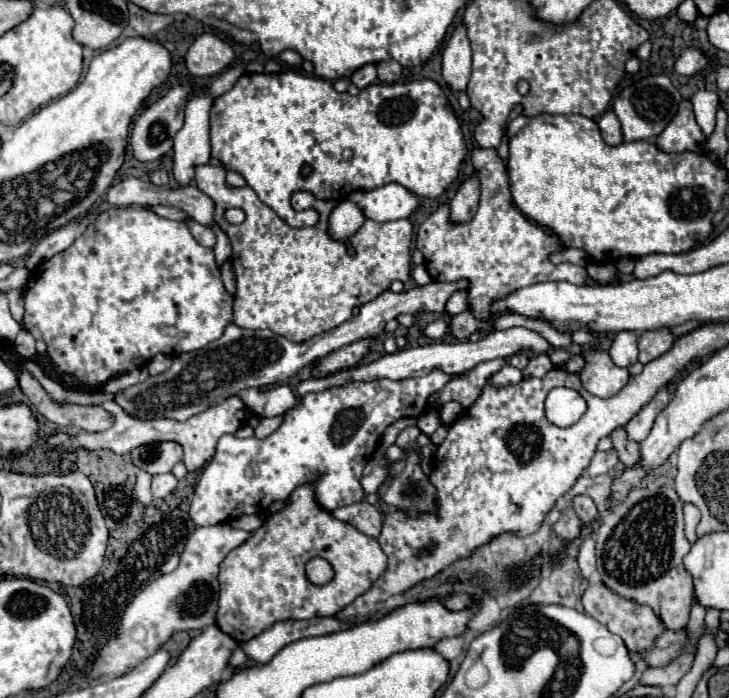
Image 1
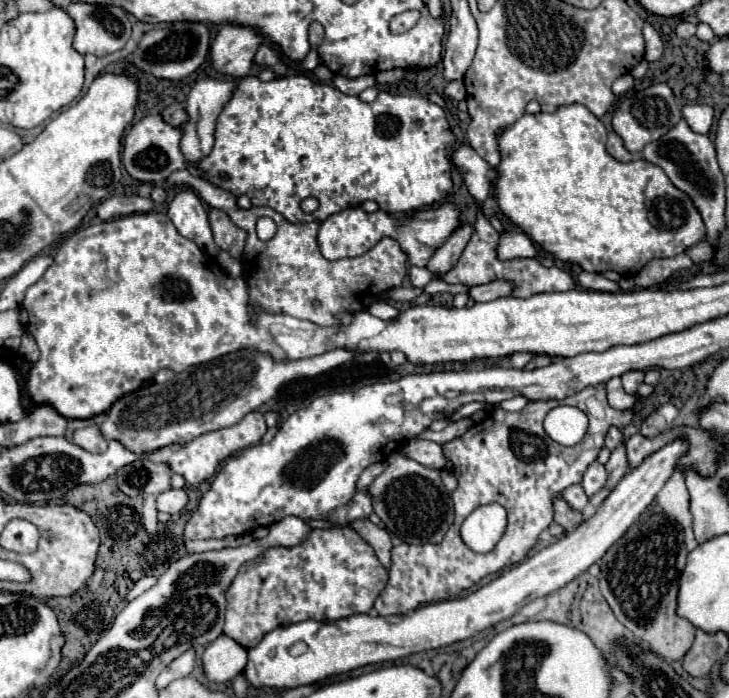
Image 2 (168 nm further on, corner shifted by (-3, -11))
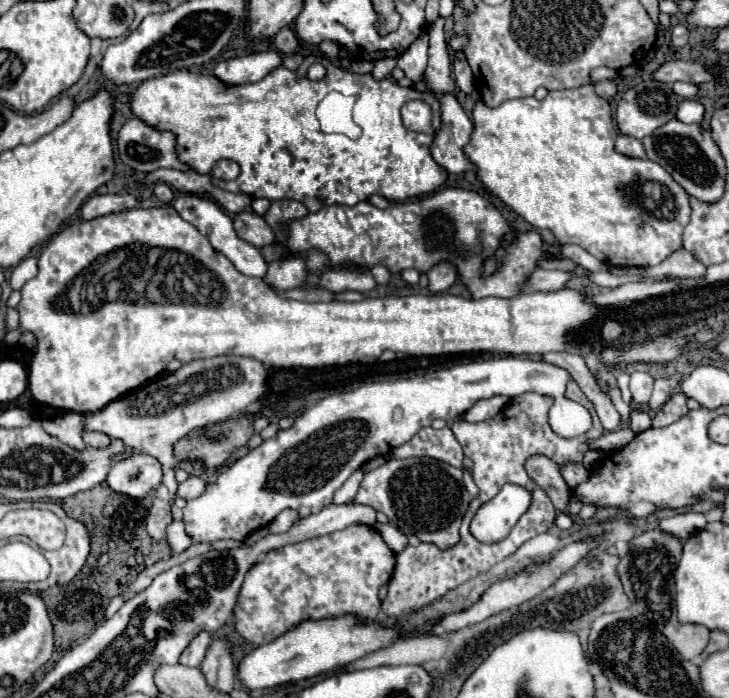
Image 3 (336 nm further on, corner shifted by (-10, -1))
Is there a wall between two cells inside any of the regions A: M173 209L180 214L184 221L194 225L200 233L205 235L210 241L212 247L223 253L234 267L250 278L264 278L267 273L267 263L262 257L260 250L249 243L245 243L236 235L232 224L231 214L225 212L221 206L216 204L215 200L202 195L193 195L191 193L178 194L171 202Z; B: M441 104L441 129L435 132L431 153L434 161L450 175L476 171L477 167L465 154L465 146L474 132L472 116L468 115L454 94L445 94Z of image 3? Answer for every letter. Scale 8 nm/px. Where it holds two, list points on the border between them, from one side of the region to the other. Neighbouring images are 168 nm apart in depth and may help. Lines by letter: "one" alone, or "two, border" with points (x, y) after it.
A: one
B: one

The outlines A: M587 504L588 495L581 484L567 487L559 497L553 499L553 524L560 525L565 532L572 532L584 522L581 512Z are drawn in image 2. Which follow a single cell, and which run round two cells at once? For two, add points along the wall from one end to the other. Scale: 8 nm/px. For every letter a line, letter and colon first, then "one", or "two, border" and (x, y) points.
A: two, border (559, 496), (570, 505), (580, 512)

